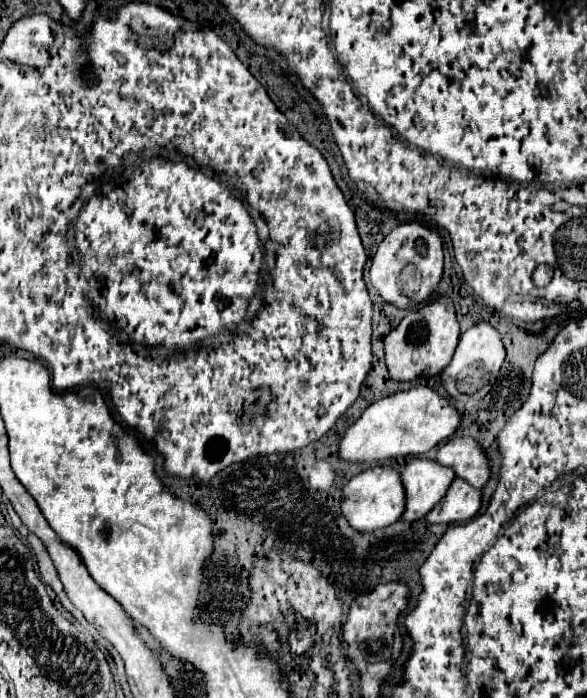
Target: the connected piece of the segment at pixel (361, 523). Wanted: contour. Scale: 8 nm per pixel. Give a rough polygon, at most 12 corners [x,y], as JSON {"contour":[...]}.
{"contour":[[373,467],[343,489],[341,513],[359,531],[395,523],[405,489],[395,469]]}

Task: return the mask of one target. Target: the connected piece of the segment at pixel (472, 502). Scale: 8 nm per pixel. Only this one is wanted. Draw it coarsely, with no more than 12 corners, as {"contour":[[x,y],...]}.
{"contour":[[455,479],[425,515],[429,523],[461,523],[481,507],[481,491]]}

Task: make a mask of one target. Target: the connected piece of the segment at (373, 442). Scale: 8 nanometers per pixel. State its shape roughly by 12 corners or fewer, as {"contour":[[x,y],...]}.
{"contour":[[429,387],[369,405],[345,431],[345,463],[423,455],[459,411]]}

